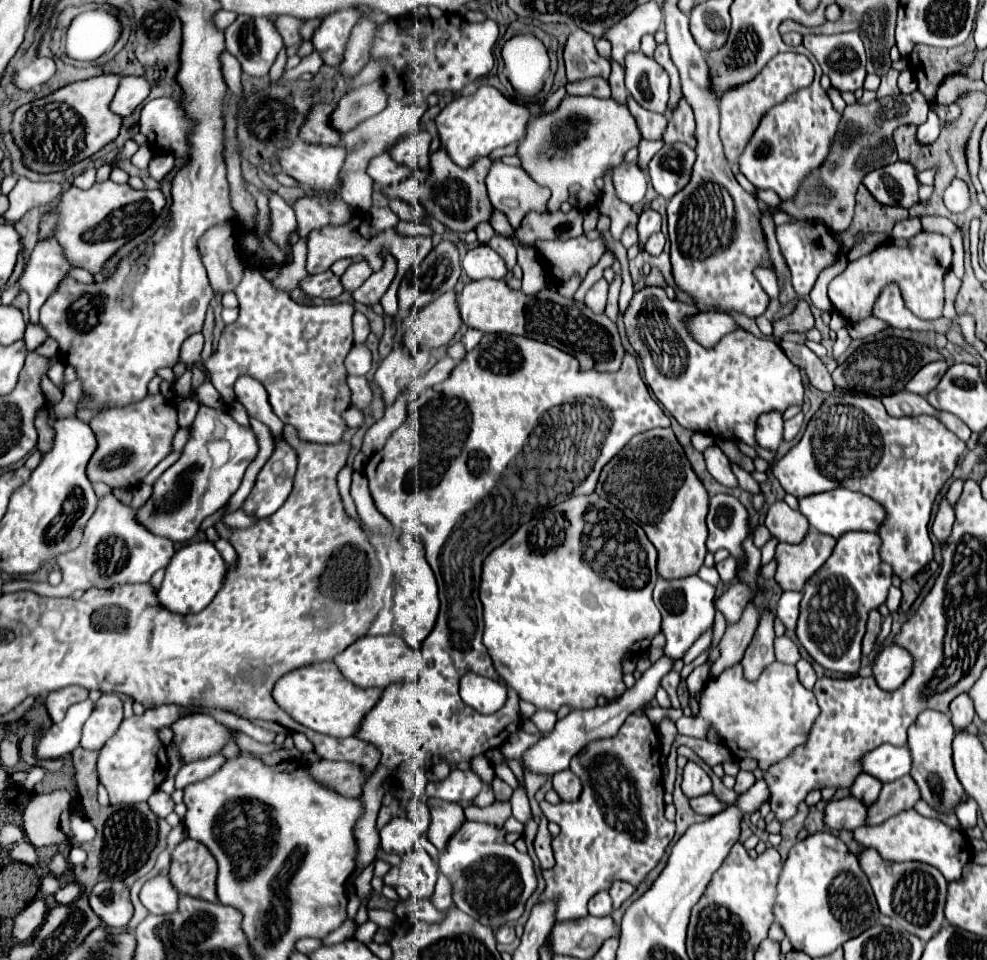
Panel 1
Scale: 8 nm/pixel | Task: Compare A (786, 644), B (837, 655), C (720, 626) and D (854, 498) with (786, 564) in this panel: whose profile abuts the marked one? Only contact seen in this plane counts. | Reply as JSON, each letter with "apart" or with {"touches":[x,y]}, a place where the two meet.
{"A":"apart","B":{"touches":[821,566]},"C":"apart","D":{"touches":[823,532]}}

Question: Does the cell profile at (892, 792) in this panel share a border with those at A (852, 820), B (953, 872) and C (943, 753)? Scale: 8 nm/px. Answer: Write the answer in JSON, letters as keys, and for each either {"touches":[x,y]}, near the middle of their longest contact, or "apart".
{"A":{"touches":[865,815]},"B":{"touches":[889,817]},"C":{"touches":[916,785]}}

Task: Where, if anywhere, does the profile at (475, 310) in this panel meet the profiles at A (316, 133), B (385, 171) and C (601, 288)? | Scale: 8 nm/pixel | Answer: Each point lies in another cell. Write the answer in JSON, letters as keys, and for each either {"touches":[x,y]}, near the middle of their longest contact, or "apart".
{"A":"apart","B":"apart","C":{"touches":[591,310]}}

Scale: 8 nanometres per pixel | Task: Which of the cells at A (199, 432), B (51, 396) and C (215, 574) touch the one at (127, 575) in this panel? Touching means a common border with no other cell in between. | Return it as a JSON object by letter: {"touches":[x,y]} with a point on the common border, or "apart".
{"A":{"touches":[151,531]},"B":"apart","C":{"touches":[170,559]}}

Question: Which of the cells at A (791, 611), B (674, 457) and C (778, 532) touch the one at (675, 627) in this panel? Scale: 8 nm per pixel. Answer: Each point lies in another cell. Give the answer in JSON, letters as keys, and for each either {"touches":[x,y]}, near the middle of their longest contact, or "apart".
{"A":"apart","B":{"touches":[676,578]},"C":"apart"}

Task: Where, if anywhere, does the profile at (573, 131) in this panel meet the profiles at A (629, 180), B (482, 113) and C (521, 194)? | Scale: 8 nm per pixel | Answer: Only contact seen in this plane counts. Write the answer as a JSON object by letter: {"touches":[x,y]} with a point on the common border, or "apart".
{"A":{"touches":[617,165]},"B":{"touches":[526,128]},"C":{"touches":[538,184]}}

